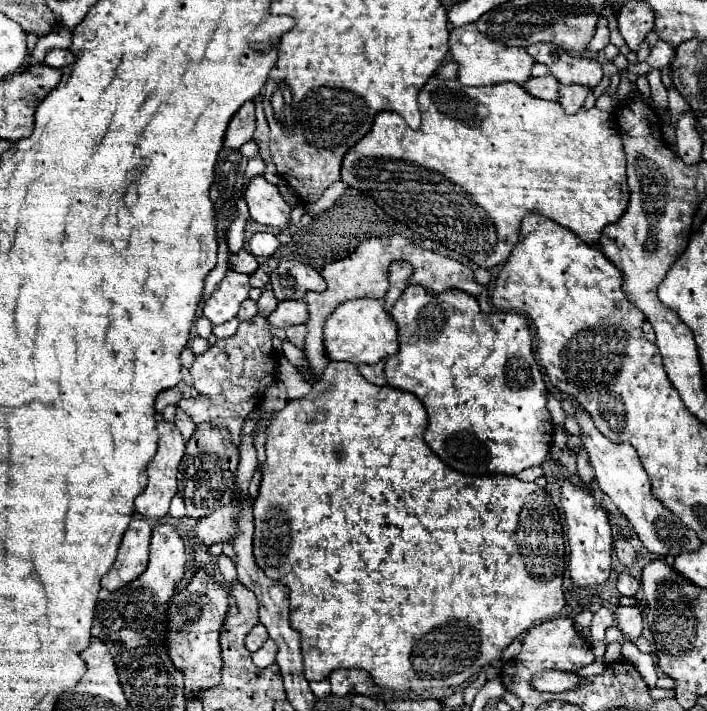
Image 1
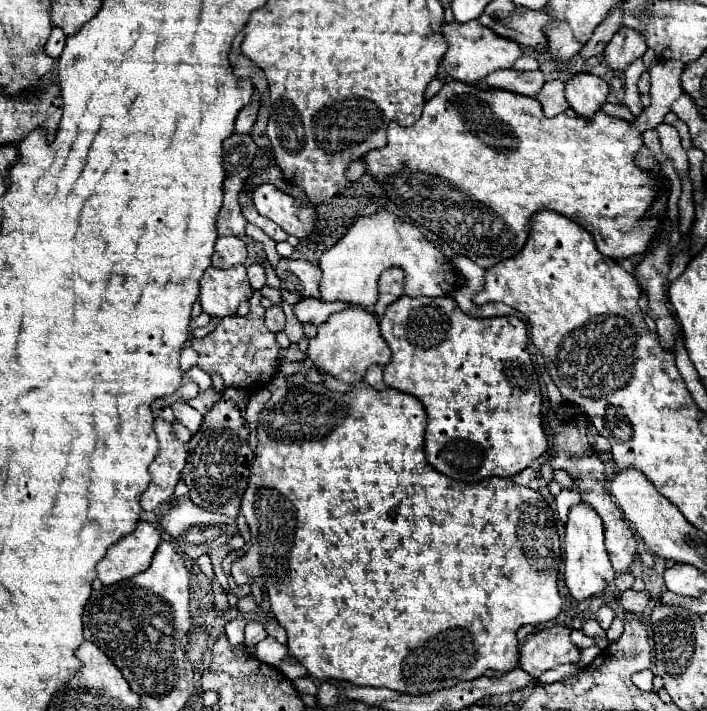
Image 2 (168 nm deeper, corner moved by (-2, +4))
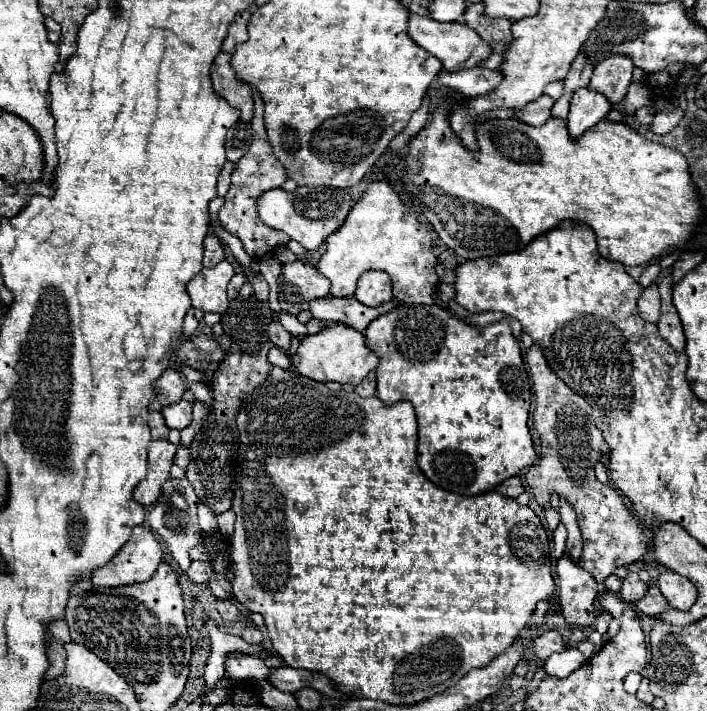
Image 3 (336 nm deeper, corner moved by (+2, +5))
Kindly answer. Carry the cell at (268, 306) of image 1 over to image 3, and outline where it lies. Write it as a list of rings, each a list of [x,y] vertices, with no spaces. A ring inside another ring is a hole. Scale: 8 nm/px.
[[[273,320],[269,326],[267,326],[267,334],[271,338],[273,344],[277,344],[281,350],[289,350],[289,342],[291,342],[291,334],[279,324],[279,320]]]

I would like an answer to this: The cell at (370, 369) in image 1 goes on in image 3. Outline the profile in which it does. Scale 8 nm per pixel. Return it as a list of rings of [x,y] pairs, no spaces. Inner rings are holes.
[[[369,372],[357,386],[355,386],[355,392],[359,396],[373,396],[377,390],[377,384],[375,384],[375,372]]]

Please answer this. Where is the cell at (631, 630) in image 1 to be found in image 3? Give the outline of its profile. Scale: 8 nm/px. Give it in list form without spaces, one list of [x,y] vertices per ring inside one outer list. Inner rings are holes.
[[[629,572],[619,590],[619,598],[625,602],[637,602],[641,600],[641,596],[645,596],[645,592],[647,592],[647,584],[641,582],[635,572]]]

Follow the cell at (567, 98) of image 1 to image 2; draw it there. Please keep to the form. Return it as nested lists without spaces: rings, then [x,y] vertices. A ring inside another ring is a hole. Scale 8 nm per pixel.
[[[561,81],[545,83],[535,99],[541,103],[545,117],[555,117],[555,115],[565,113],[569,109],[569,103],[567,103],[565,93],[561,89]]]

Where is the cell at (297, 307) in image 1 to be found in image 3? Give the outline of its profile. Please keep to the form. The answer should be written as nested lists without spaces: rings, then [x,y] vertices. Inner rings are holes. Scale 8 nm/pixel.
[[[317,298],[311,300],[309,310],[313,314],[313,318],[323,320],[323,322],[343,322],[353,326],[355,330],[363,332],[371,320],[375,320],[377,316],[389,312],[393,306],[397,306],[399,300],[391,300],[389,304],[381,304],[377,308],[369,308],[365,304],[361,304],[355,298]]]

